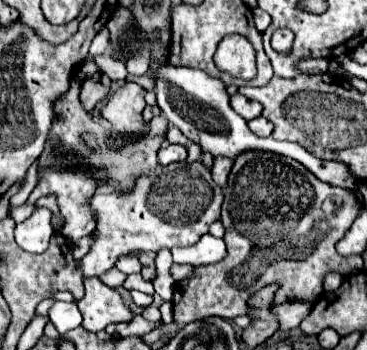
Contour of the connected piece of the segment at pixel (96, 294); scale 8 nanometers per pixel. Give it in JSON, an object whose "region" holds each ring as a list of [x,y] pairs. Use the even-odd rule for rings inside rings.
{"region":[[[89,277],[85,281],[85,295],[77,301],[83,315],[83,327],[87,331],[101,331],[107,323],[129,321],[135,313],[123,303],[123,299],[103,285],[99,277]]]}

